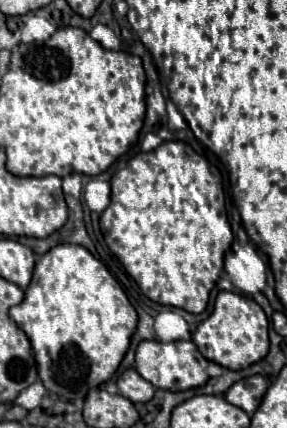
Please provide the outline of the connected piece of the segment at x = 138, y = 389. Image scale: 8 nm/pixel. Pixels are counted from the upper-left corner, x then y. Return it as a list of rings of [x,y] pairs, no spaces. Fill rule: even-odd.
[[[135,368],[125,370],[125,372],[121,374],[121,380],[117,378],[117,388],[121,390],[121,394],[123,394],[127,400],[131,400],[131,402],[135,402],[135,404],[145,404],[145,402],[151,400],[151,396],[155,394],[155,388],[153,388],[147,380],[143,380],[143,378],[137,374]]]

